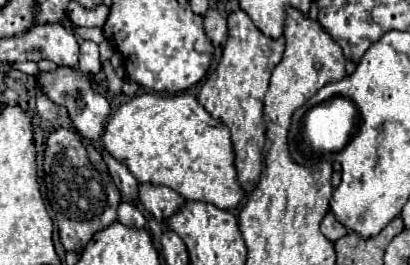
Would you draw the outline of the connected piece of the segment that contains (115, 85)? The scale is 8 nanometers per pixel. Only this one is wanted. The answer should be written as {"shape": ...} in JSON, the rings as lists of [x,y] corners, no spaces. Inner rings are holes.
{"shape":[[[109,60],[102,64],[103,71],[105,72],[108,81],[108,90],[113,93],[120,93],[124,84],[124,80],[116,74],[111,63],[108,61]]]}

